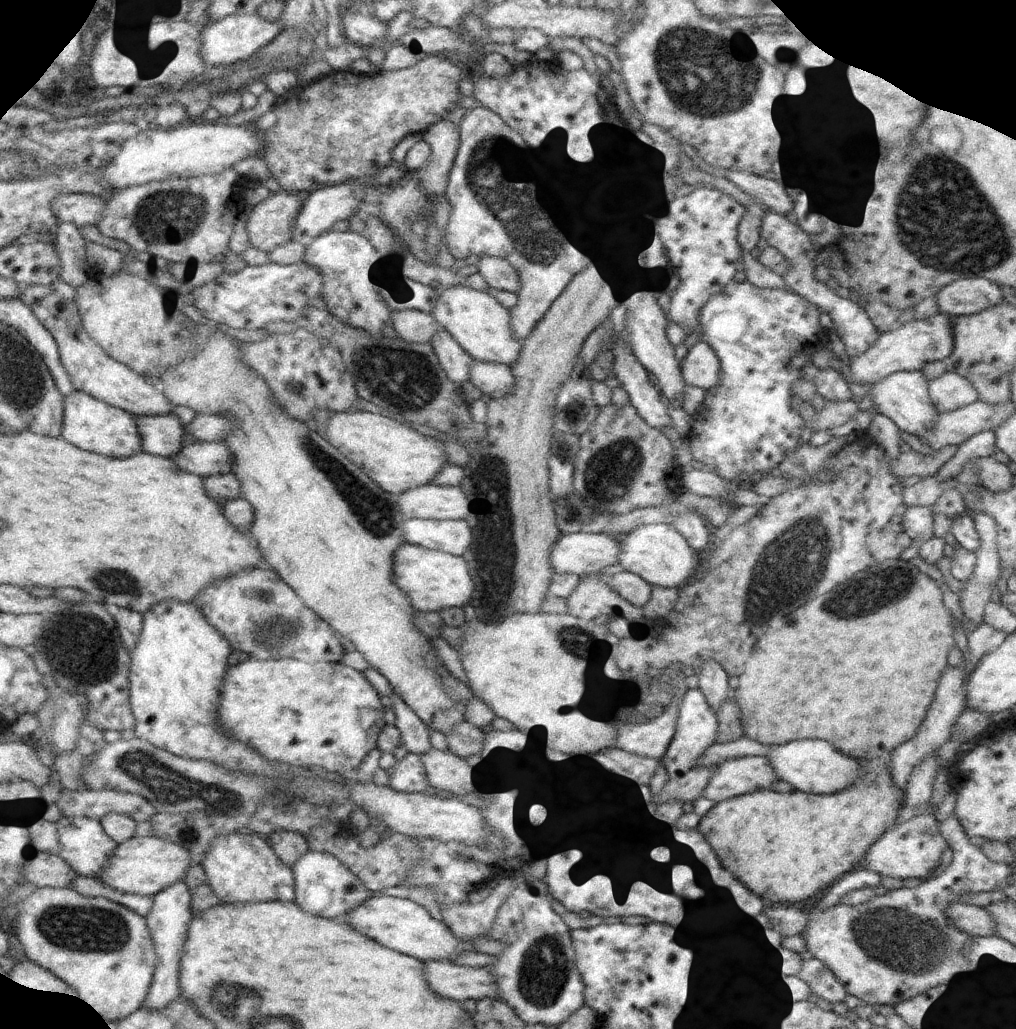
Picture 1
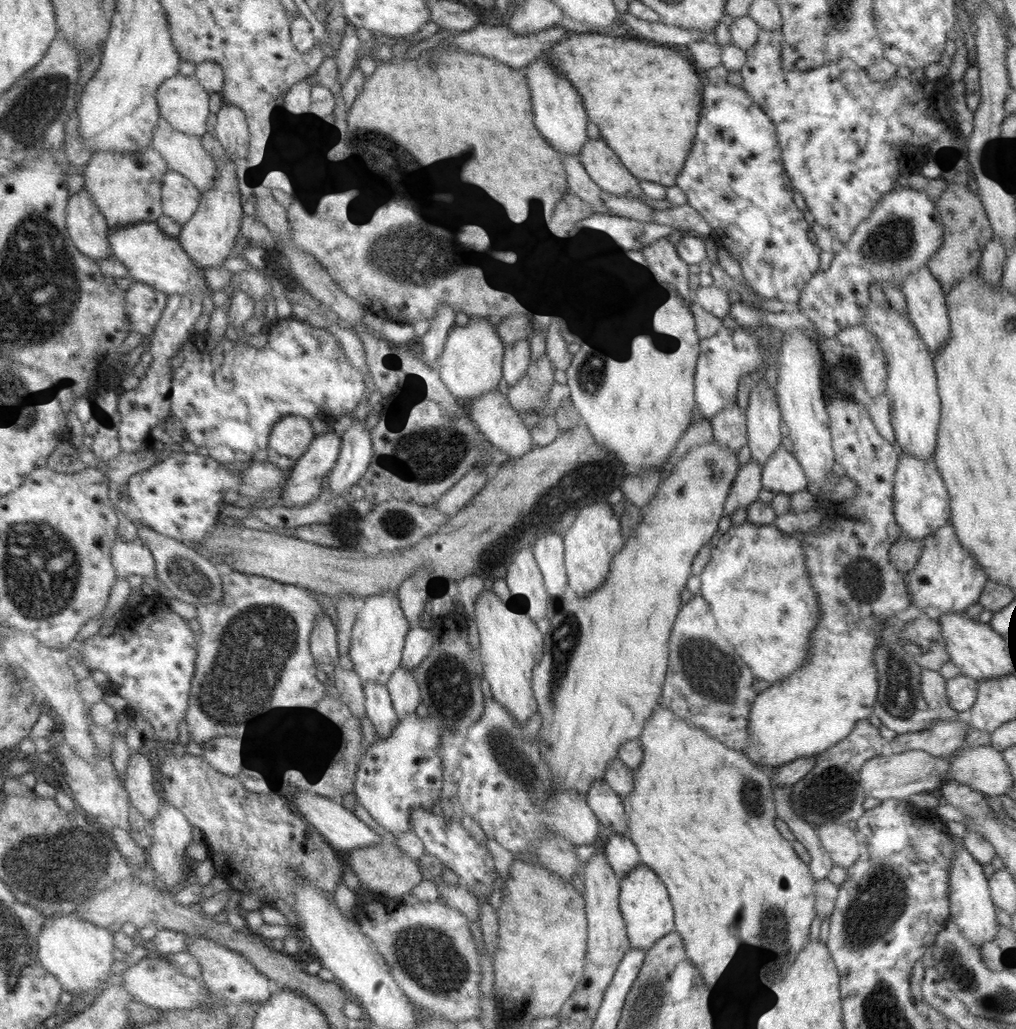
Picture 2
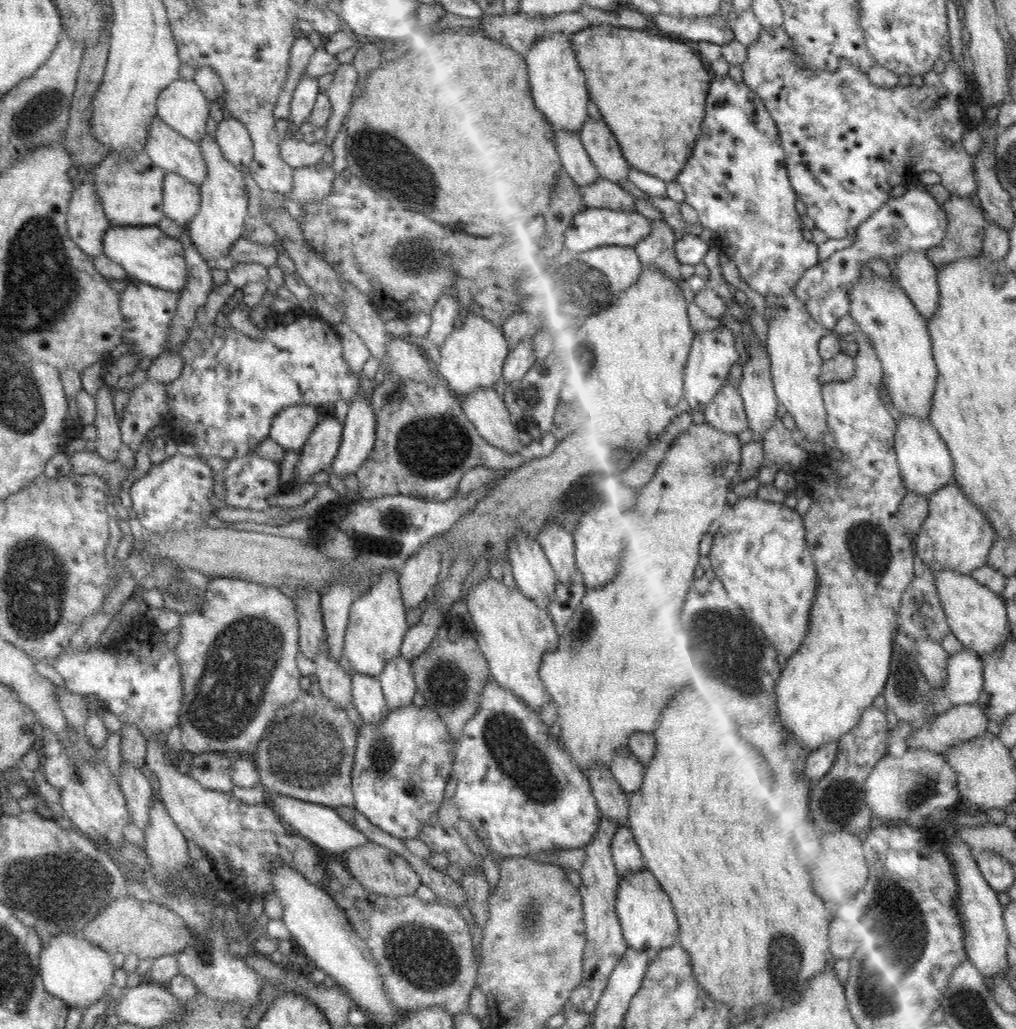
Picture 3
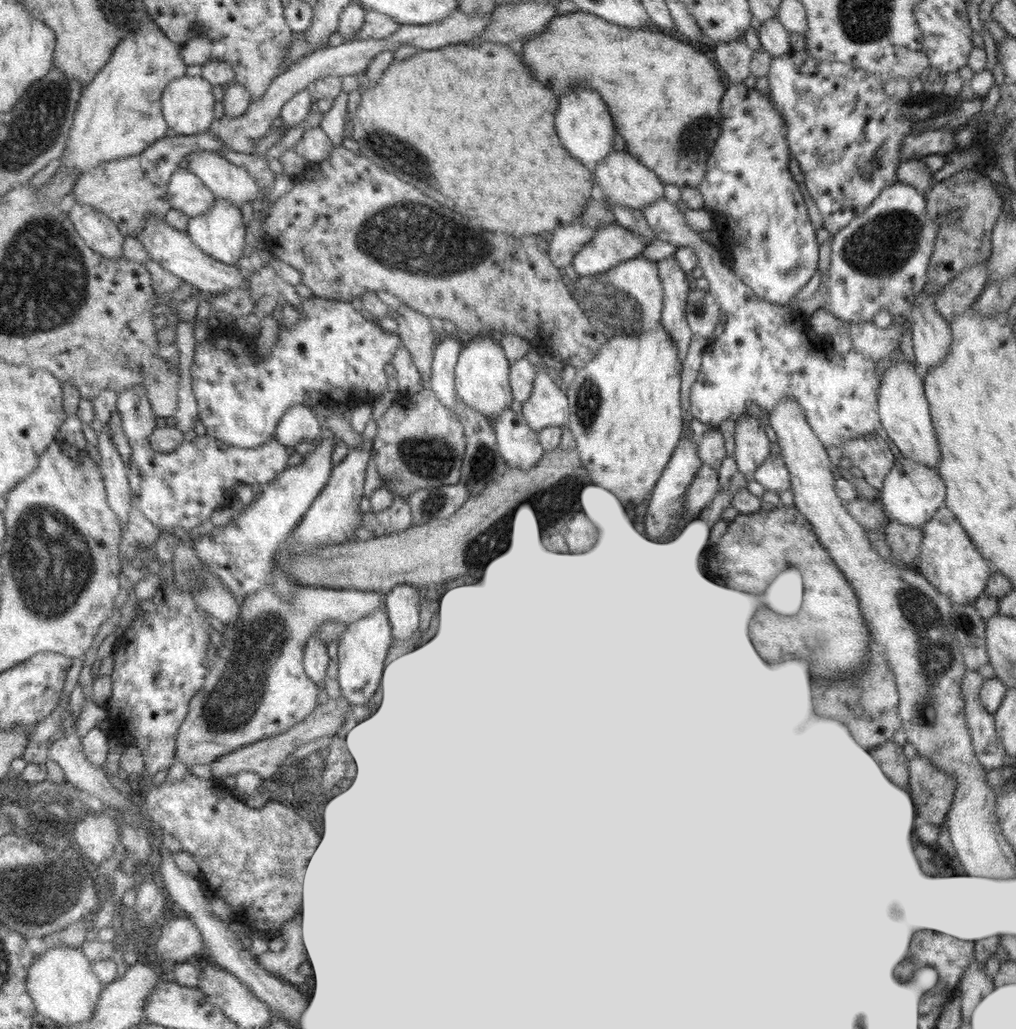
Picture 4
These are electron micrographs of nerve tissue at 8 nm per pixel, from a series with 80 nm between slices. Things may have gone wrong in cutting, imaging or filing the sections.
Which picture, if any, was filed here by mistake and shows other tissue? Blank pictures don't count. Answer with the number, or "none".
none

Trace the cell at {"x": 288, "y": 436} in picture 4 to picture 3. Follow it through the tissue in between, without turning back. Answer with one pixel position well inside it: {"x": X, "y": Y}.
{"x": 291, "y": 429}

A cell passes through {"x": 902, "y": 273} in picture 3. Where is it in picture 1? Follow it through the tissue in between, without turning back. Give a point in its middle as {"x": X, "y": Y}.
{"x": 456, "y": 983}

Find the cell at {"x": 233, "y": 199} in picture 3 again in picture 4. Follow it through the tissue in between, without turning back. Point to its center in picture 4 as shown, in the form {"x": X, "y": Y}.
{"x": 220, "y": 233}

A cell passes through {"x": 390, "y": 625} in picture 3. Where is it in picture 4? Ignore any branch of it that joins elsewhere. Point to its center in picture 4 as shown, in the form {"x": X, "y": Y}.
{"x": 363, "y": 647}

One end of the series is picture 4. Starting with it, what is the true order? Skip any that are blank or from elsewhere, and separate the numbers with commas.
4, 1, 2, 3

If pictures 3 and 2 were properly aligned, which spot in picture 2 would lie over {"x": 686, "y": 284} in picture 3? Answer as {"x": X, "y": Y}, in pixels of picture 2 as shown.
{"x": 695, "y": 283}

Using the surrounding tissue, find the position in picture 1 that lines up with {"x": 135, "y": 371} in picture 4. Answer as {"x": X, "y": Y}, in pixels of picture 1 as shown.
{"x": 815, "y": 251}

